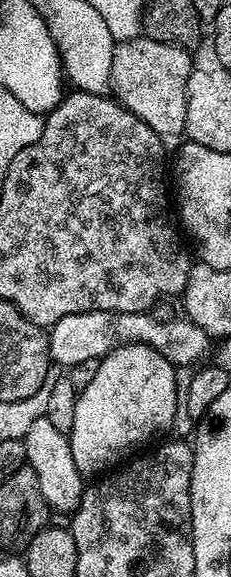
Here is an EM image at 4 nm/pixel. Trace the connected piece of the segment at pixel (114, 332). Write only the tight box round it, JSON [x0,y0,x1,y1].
[48,312,212,370]

